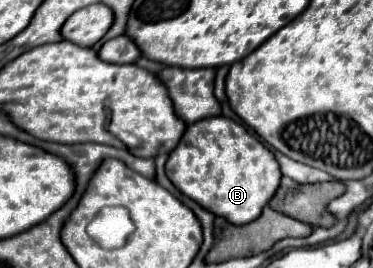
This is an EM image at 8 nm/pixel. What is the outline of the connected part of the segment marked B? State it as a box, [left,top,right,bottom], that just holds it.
[166,116,282,224]

